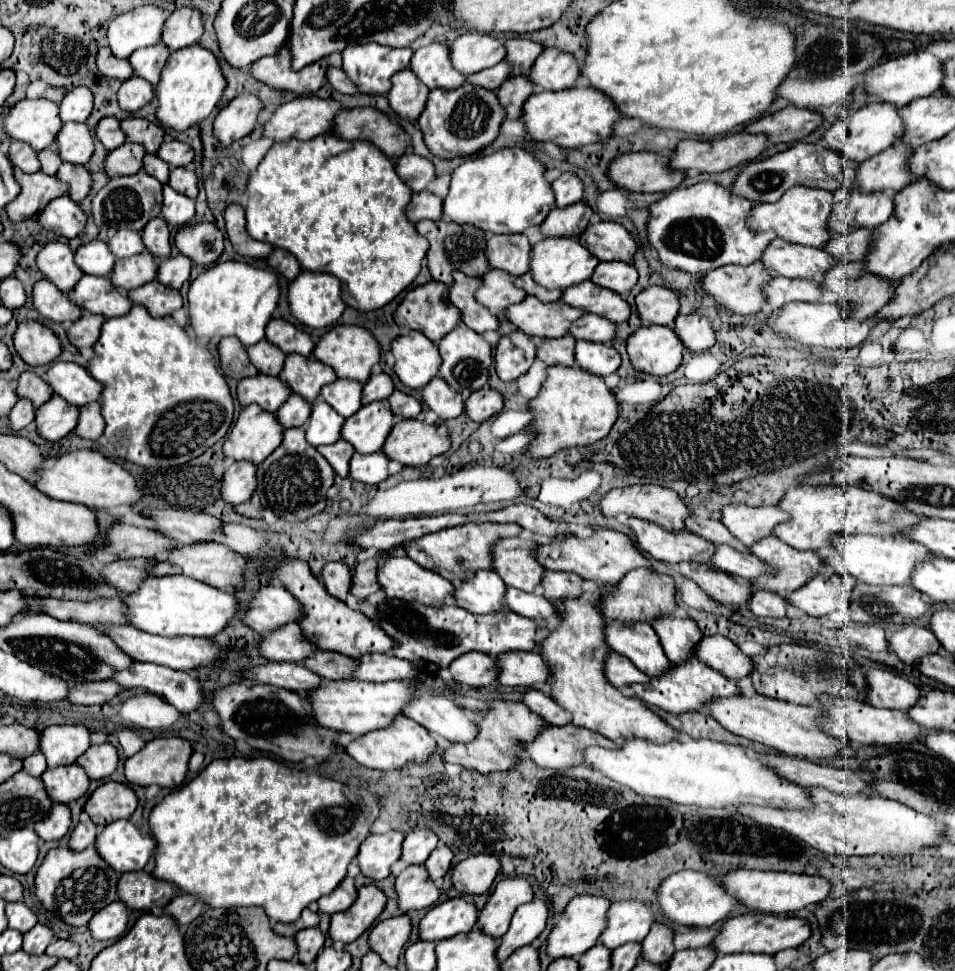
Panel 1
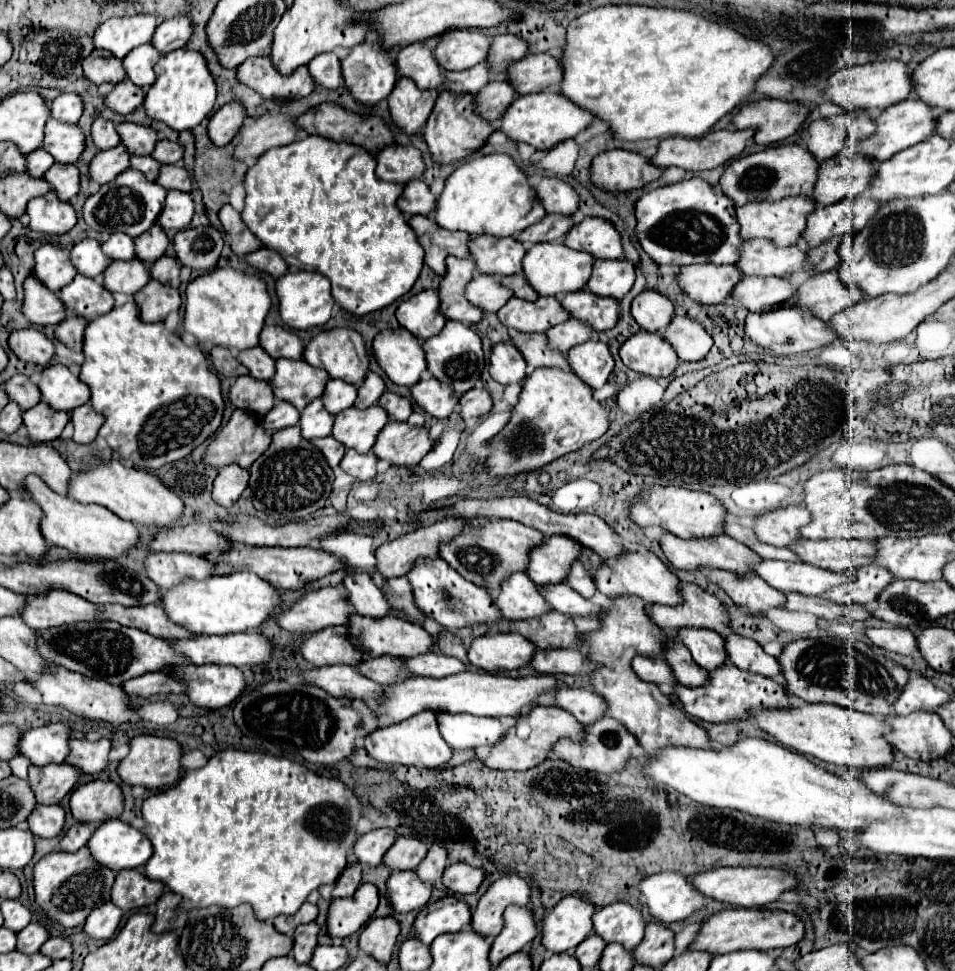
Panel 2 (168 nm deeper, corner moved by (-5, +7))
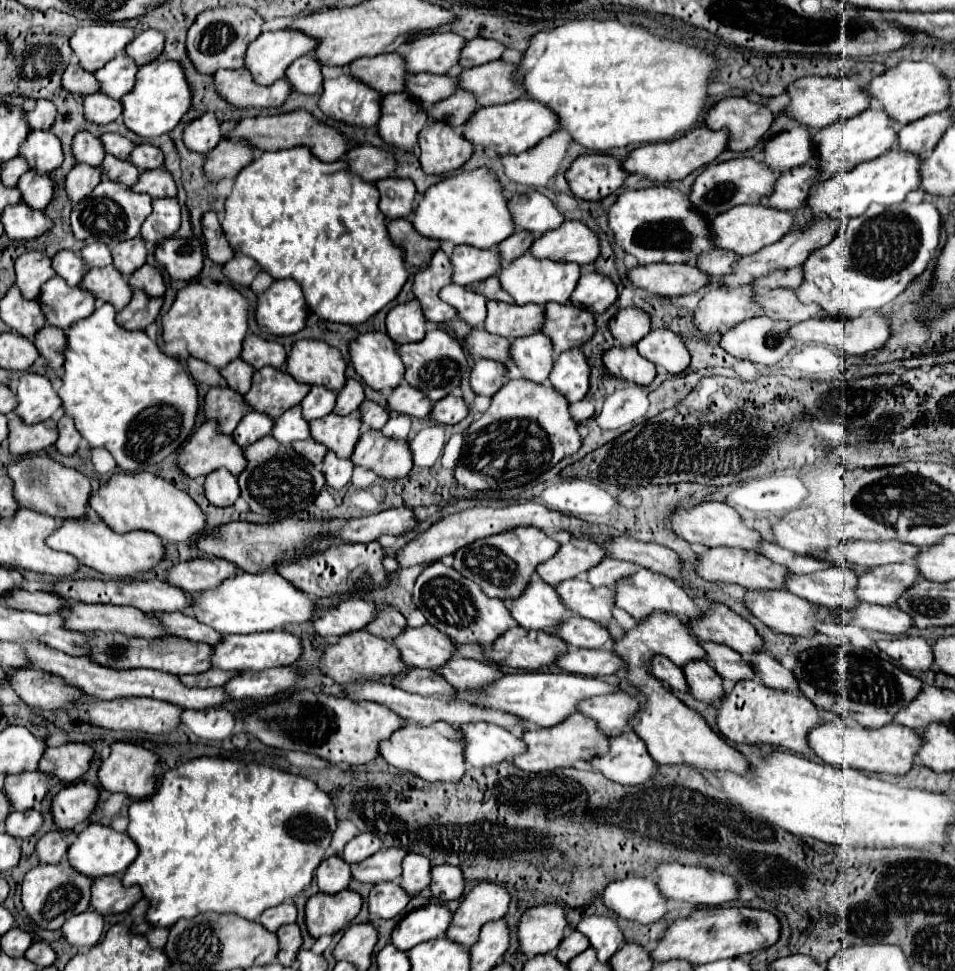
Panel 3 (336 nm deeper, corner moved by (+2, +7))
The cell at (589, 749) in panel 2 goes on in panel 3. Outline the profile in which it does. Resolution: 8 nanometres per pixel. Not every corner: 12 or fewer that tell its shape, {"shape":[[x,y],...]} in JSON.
{"shape":[[636,732],[610,738],[590,764],[626,786],[654,780],[658,764]]}

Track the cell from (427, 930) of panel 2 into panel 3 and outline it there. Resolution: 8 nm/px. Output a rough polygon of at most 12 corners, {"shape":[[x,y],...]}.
{"shape":[[428,904],[406,914],[390,940],[408,952],[442,938],[452,912]]}

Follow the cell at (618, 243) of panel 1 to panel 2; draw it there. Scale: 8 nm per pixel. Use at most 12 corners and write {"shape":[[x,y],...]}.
{"shape":[[585,218],[565,244],[599,260],[623,258],[621,234],[609,220]]}

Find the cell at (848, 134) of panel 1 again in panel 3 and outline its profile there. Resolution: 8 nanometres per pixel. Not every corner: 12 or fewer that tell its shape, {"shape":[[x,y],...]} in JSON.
{"shape":[[794,126],[766,142],[774,172],[812,160],[812,132]]}

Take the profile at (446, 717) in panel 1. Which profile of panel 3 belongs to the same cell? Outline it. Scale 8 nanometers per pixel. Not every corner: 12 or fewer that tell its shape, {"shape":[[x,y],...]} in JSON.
{"shape":[[468,724],[464,756],[470,766],[512,762],[526,752],[496,724]]}

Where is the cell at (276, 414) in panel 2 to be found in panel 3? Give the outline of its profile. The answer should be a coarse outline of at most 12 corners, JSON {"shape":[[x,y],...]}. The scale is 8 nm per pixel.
{"shape":[[248,412],[232,438],[240,448],[268,436],[274,422],[260,412]]}

